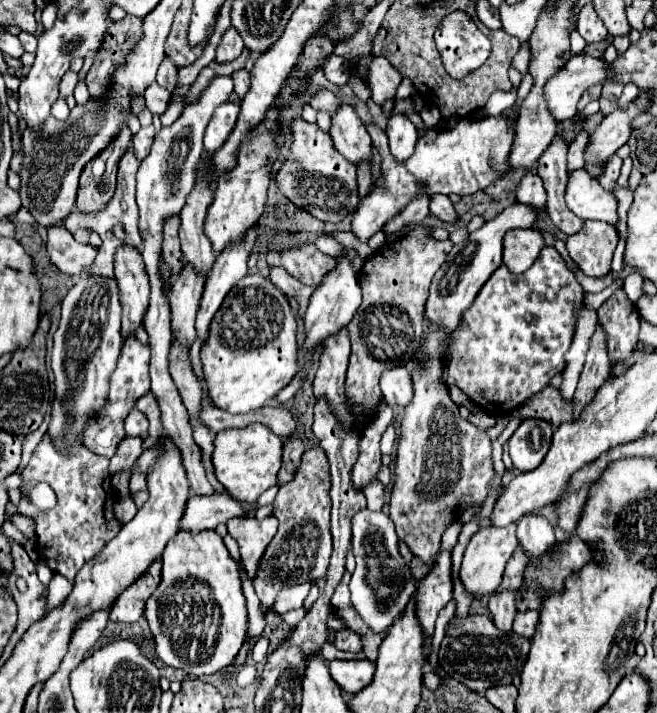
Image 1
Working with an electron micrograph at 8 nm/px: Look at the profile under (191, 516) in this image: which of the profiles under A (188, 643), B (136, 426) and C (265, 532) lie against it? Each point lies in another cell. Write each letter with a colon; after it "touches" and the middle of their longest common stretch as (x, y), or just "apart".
A: touches (196, 531)
B: apart
C: touches (238, 516)

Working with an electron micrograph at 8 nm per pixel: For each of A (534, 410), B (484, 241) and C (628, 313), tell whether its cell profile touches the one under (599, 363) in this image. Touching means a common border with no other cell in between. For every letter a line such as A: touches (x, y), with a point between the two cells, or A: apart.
A: touches (574, 409)
B: apart
C: touches (606, 345)

